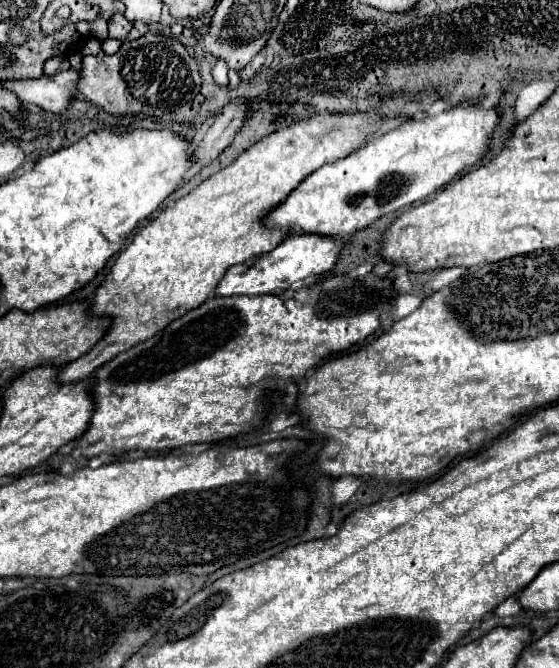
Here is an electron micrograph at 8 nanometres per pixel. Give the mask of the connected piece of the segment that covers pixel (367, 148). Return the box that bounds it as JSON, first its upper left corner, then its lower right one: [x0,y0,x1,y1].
[266,105,498,235]

